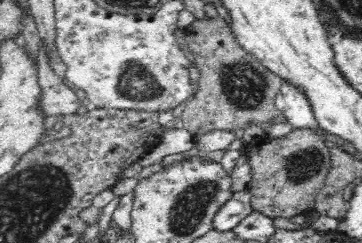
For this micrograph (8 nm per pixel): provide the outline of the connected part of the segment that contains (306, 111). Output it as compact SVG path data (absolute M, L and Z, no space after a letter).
M284 83L276 101L277 110L289 122L292 129L309 129L319 131L312 108L299 91L291 89Z

